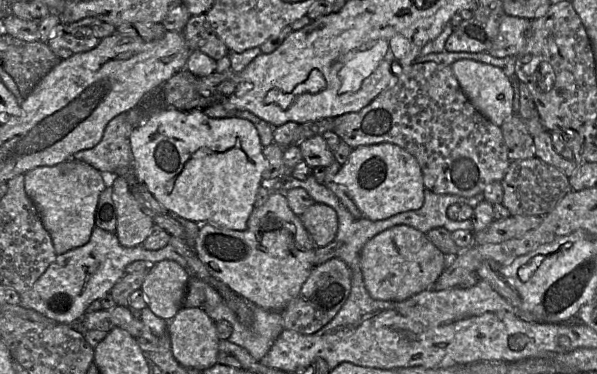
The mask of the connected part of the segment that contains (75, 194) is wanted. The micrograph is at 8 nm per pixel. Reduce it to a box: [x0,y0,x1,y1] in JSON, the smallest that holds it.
[24,159,106,255]

